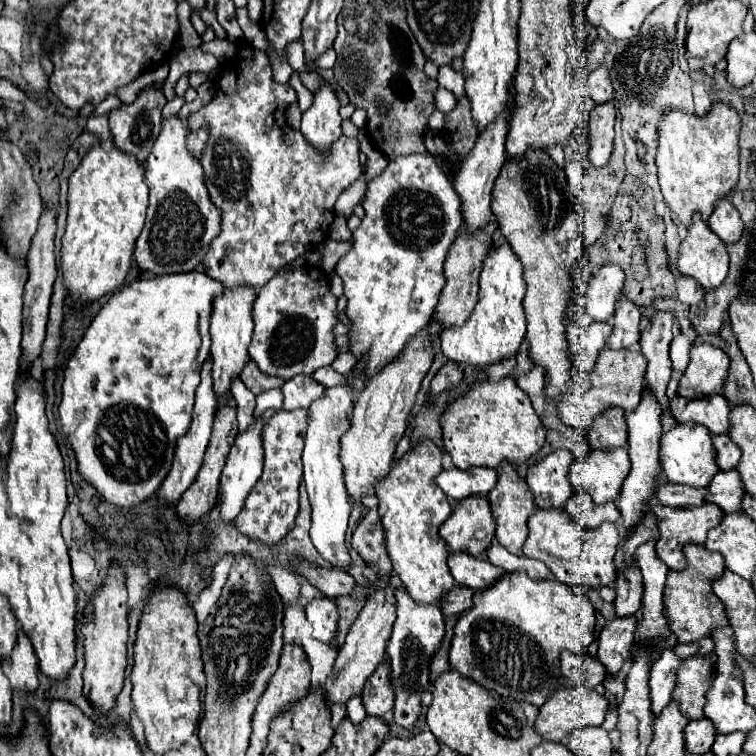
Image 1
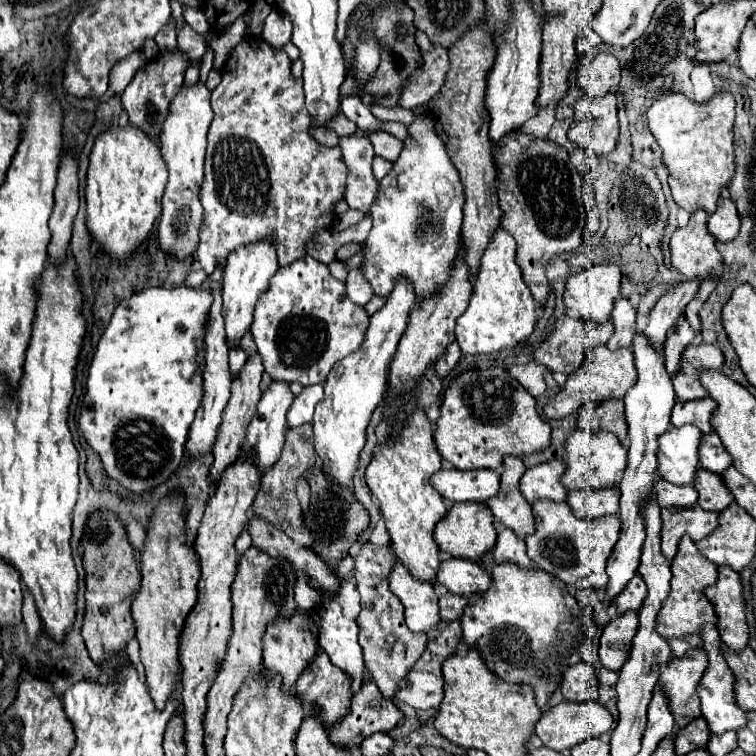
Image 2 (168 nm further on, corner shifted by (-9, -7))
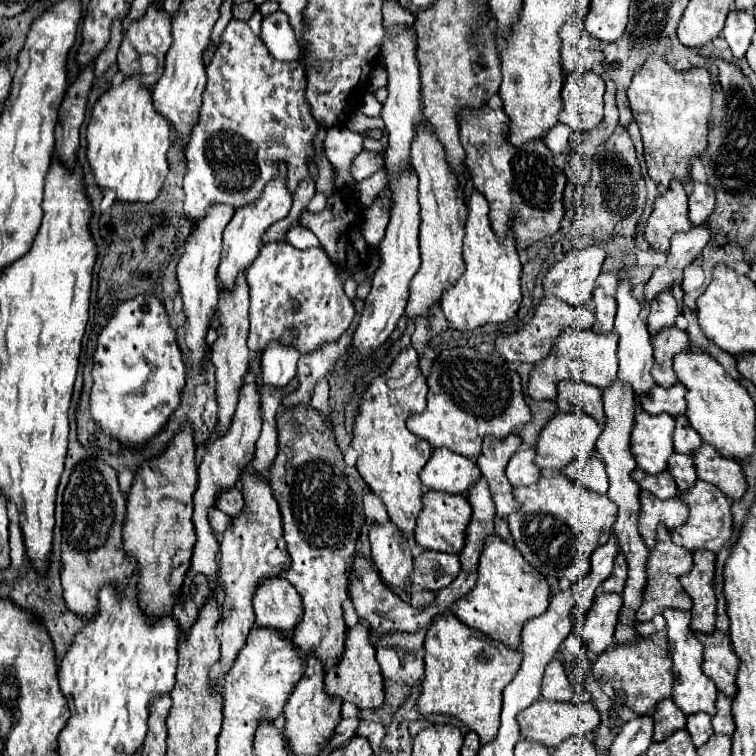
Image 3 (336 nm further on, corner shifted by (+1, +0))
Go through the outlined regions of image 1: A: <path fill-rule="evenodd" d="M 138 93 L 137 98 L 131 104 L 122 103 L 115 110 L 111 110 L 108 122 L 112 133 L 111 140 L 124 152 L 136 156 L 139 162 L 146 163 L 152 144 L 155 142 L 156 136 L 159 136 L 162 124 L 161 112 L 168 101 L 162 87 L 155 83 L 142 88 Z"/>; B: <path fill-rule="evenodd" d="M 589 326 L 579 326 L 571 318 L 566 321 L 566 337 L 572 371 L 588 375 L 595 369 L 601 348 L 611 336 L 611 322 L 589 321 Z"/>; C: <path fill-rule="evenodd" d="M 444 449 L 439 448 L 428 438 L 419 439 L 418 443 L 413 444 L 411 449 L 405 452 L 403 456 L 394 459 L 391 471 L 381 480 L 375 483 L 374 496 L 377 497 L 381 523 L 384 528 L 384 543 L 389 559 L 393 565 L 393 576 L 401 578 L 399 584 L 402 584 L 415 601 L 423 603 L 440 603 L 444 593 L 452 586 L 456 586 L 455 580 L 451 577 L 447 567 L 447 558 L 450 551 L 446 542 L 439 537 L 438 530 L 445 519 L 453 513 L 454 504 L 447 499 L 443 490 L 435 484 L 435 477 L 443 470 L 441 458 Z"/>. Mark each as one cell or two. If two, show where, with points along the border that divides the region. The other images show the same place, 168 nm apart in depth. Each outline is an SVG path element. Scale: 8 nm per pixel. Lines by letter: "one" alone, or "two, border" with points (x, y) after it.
A: one
B: one
C: one

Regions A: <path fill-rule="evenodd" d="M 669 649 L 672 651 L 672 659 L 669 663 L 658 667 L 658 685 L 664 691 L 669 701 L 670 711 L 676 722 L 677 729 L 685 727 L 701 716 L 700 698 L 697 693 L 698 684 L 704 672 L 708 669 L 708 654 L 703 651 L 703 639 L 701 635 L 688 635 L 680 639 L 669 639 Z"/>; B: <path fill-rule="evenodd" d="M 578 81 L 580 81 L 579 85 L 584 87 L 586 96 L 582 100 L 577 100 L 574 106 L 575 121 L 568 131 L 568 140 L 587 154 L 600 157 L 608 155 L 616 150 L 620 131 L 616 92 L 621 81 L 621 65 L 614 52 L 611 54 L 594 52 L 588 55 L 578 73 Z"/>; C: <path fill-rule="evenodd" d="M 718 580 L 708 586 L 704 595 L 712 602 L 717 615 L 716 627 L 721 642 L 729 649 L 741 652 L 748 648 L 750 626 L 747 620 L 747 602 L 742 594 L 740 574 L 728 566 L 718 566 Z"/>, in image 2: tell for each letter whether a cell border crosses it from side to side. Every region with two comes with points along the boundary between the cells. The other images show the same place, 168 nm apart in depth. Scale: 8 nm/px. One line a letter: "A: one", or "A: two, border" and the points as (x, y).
A: two, border (702, 649), (693, 647), (681, 656), (672, 656)
B: two, border (615, 93), (613, 91), (608, 92), (602, 97), (586, 95)
C: one

